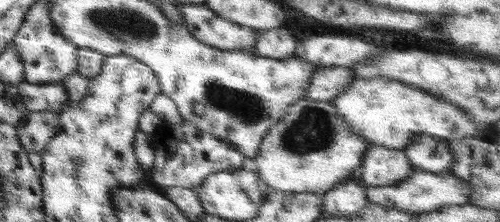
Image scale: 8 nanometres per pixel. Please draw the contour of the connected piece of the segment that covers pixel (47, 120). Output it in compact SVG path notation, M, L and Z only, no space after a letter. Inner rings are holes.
M29 111L28 116L16 126L19 140L27 153L41 154L56 133L60 112L34 112Z

